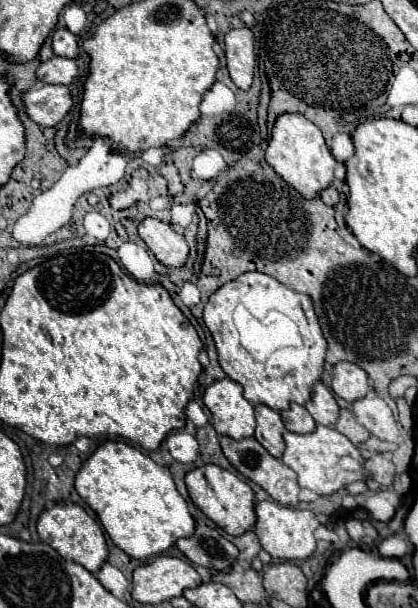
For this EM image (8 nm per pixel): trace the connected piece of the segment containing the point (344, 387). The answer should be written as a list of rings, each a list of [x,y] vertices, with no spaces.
[[[337,363],[333,367],[333,381],[331,387],[335,391],[335,395],[339,395],[345,401],[357,401],[363,399],[369,391],[369,381],[367,381],[367,373],[355,365],[355,363]]]

